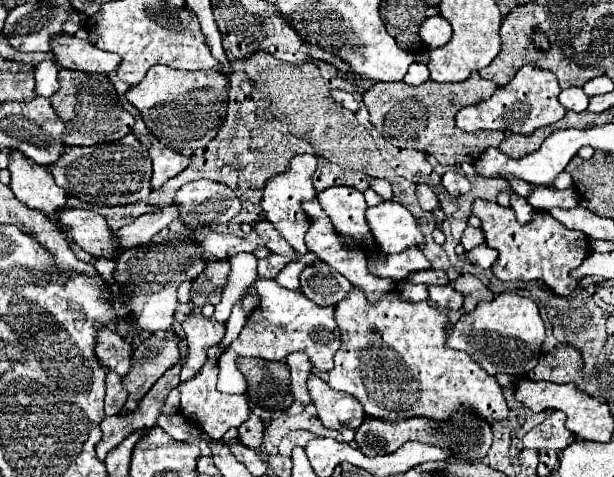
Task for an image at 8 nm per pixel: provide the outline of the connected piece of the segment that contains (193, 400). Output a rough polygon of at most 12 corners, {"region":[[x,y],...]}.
{"region":[[216,359],[178,385],[180,413],[212,439],[250,417],[248,395],[216,389]]}

